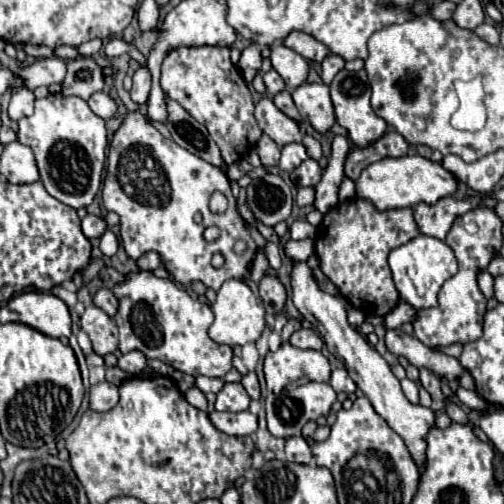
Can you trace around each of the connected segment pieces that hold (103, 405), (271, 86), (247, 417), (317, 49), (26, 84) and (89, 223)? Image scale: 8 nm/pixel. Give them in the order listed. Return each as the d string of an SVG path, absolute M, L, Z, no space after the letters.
M101 382L91 386L89 390L89 408L95 412L107 412L119 402L119 390L117 386L109 382Z
M271 68L267 74L263 74L263 80L265 80L265 86L267 86L267 92L271 94L271 96L275 96L277 92L281 92L281 90L285 90L285 82L283 82L283 78Z
M249 410L243 412L211 412L209 414L215 428L229 436L249 436L257 430L257 416Z
M291 32L291 34L287 34L287 38L283 38L281 42L283 42L287 48L295 50L297 54L301 54L303 58L307 58L307 60L321 62L321 60L329 54L329 50L327 50L319 40L311 38L309 34L303 34L303 32Z
M51 56L51 58L35 60L33 64L21 68L19 76L23 80L23 88L35 90L39 86L51 86L51 84L63 82L65 72L67 72L65 60L61 60L57 56Z
M87 214L85 218L81 218L81 230L87 238L99 238L105 232L105 220L93 214Z

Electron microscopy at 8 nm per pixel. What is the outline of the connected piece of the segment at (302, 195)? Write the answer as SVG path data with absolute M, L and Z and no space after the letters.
M299 188L299 192L297 192L297 206L309 206L309 204L313 204L313 200L315 200L315 190L313 188Z

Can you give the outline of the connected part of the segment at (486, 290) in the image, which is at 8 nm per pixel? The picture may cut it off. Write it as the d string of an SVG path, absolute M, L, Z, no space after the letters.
M485 270L479 272L479 288L485 294L485 298L493 298L493 276Z

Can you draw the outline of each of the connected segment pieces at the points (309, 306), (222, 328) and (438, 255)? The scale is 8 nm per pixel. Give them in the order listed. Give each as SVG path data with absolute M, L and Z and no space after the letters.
M299 262L293 266L293 274L291 274L291 286L293 286L293 304L295 308L301 312L301 316L309 322L313 322L319 332L325 338L327 350L343 362L347 374L351 376L351 380L357 384L357 388L371 400L375 412L403 438L413 462L417 464L419 472L425 470L425 448L427 448L427 434L435 422L435 414L431 408L425 408L421 404L411 404L401 386L399 380L393 376L389 364L379 356L379 352L355 330L349 326L347 322L347 312L345 312L345 300L341 300L339 296L331 296L325 294L317 288L311 270L305 262Z
M251 278L227 280L221 286L221 290L217 292L217 300L211 304L211 310L215 314L215 320L209 326L209 338L219 342L219 344L243 346L247 342L255 342L261 336L263 328L265 328L263 300L259 298L257 284L251 282Z
M419 234L407 244L391 250L389 268L391 268L399 298L403 302L411 304L413 308L431 308L437 304L437 292L443 286L443 282L457 272L457 260L453 250L443 240Z

